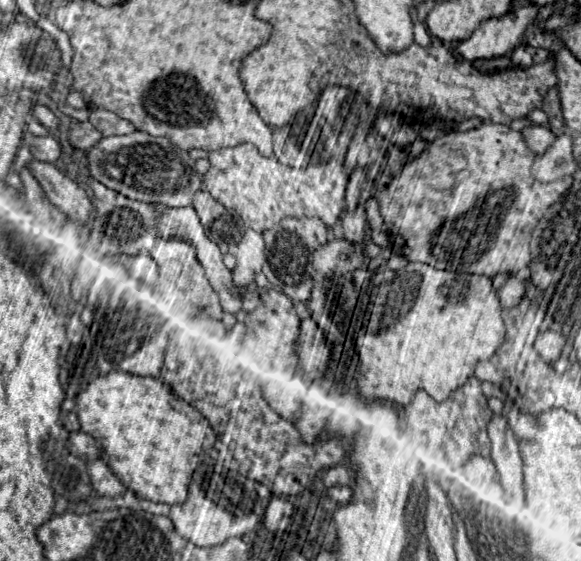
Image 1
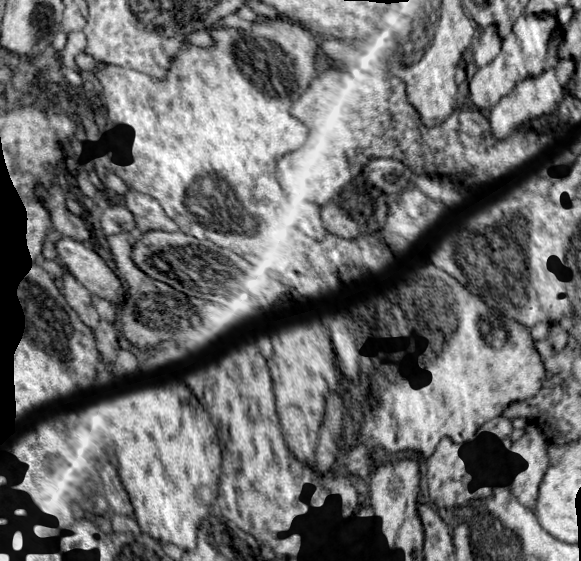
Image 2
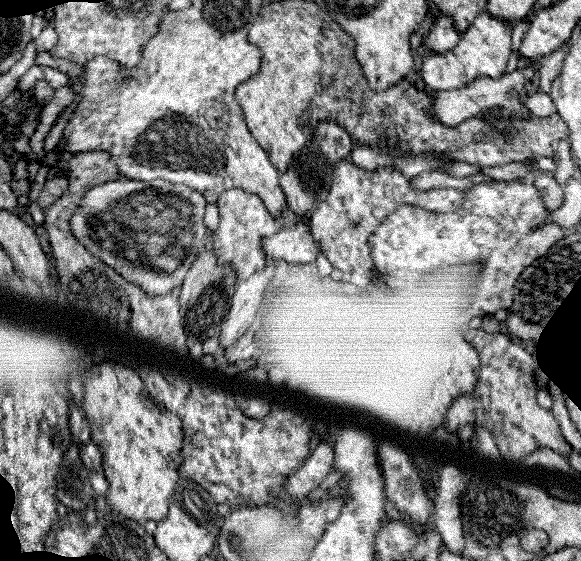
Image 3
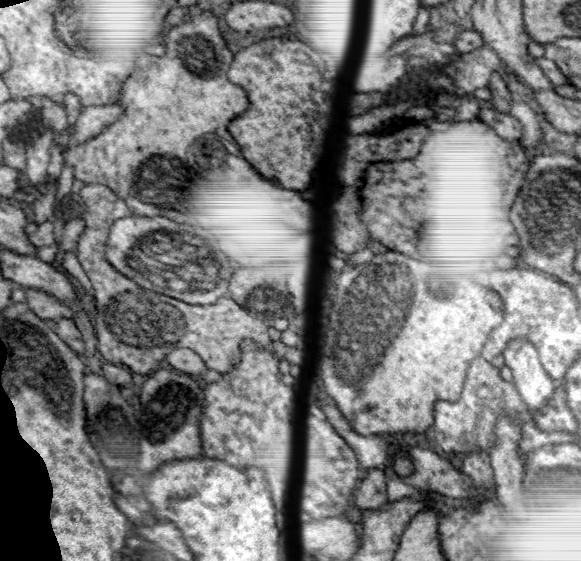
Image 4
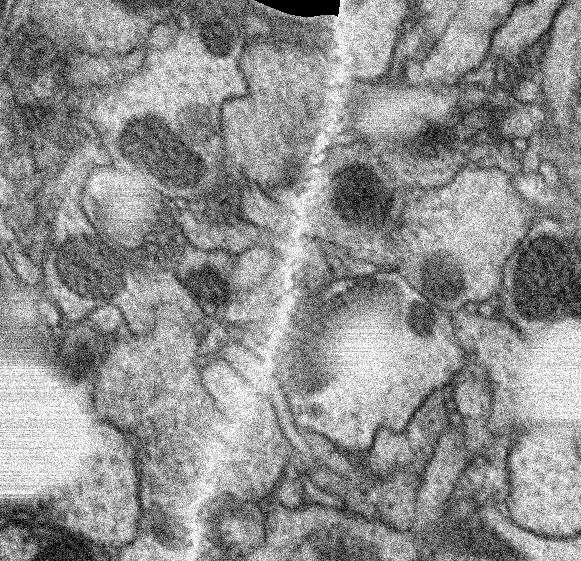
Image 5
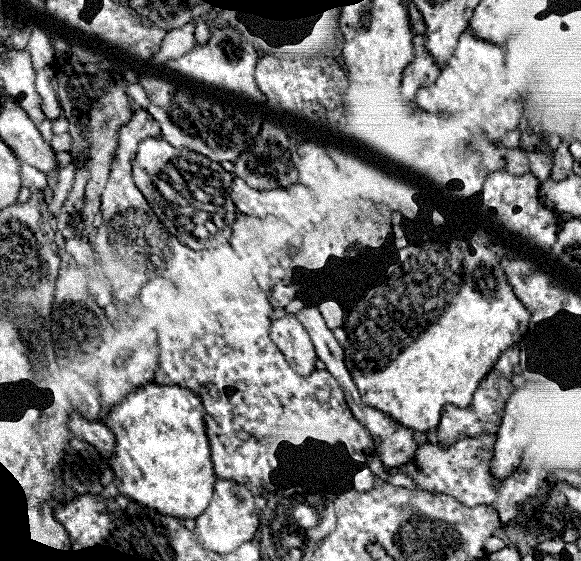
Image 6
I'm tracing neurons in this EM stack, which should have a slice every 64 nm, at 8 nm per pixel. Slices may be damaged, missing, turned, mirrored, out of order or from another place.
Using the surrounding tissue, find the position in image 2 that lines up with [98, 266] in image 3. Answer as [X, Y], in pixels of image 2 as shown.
[165, 287]

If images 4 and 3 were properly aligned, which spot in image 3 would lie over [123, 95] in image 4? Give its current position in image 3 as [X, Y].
[150, 59]

